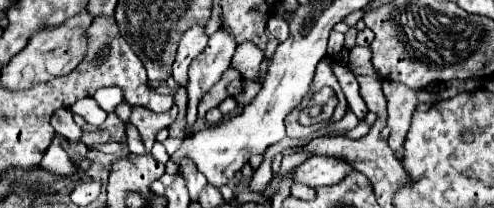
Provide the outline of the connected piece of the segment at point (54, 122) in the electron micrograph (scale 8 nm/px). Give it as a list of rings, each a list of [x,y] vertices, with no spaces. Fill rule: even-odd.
[[[63,107],[63,109],[55,111],[55,115],[51,117],[51,127],[53,127],[57,133],[65,135],[69,141],[79,139],[79,137],[83,135],[81,127],[75,125],[75,121],[73,121],[73,113],[71,113],[69,107]]]

